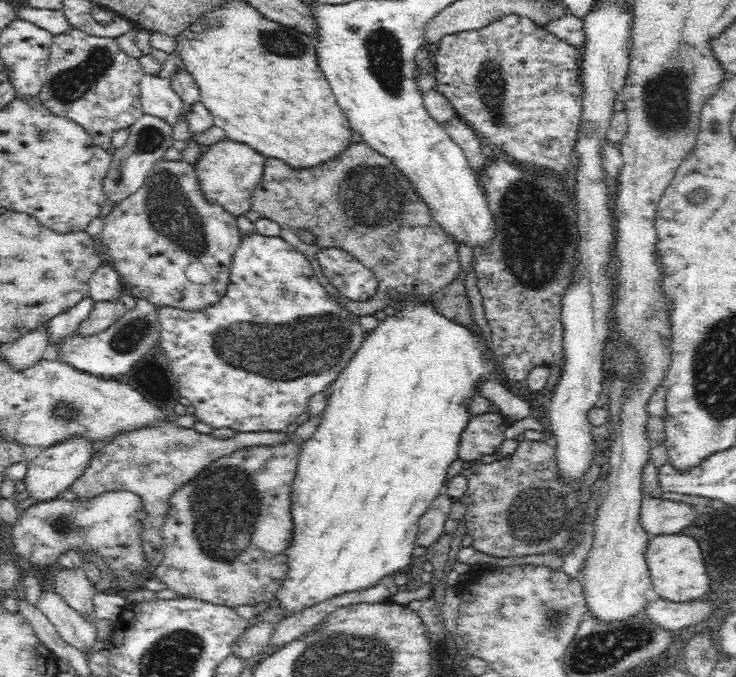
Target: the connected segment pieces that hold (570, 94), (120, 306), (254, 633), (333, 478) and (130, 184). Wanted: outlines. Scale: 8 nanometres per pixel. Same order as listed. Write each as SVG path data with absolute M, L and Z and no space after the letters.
M506 15L494 21L492 24L479 28L479 31L465 31L457 33L455 36L446 36L438 43L435 53L432 53L434 61L434 77L436 78L436 90L454 106L458 117L466 121L474 130L482 132L489 143L496 144L508 154L517 165L527 168L535 168L538 170L552 170L556 175L566 172L570 168L570 160L574 153L574 146L577 142L578 128L580 126L580 116L582 116L582 86L578 82L578 76L581 75L580 62L582 57L578 52L578 48L571 44L560 40L560 38L548 33L545 27L532 24L525 21L518 15Z
M121 299L95 302L92 309L90 316L79 324L76 333L82 336L98 334L127 314L127 309Z
M262 621L251 626L232 644L232 653L241 660L248 660L263 652L270 642L276 623Z
M410 297L404 301L400 310L394 316L387 316L385 320L378 323L376 328L366 333L360 348L354 353L350 362L340 371L337 379L330 385L330 394L327 400L326 408L321 414L320 424L313 435L302 442L301 453L298 459L296 476L294 477L290 490L290 510L294 522L293 544L287 549L286 565L288 572L285 580L282 582L277 596L274 597L274 605L289 610L289 616L302 611L308 606L314 606L327 598L332 598L347 592L360 591L371 588L379 584L379 581L388 575L397 573L406 568L410 561L418 552L417 533L419 518L427 511L431 502L438 496L440 488L446 482L446 472L448 466L459 458L458 447L460 436L468 420L470 420L470 411L468 404L476 396L478 384L486 380L486 376L492 372L501 374L501 370L495 359L486 357L486 345L480 340L479 329L470 331L460 323L441 316L432 307L430 301L426 299L414 299Z
M144 114L129 127L127 141L121 148L117 148L114 154L111 154L110 168L103 184L108 201L117 205L144 185L150 170L160 159L164 158L166 150L170 146L177 145L172 137L172 127L163 118L150 114Z

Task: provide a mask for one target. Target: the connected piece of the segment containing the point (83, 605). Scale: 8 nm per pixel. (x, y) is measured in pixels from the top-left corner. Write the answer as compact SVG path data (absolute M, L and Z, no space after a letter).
M80 567L75 569L63 568L56 571L53 583L55 592L62 596L68 606L91 620L93 599L97 597L97 590L95 590L95 585L88 580L84 569Z

